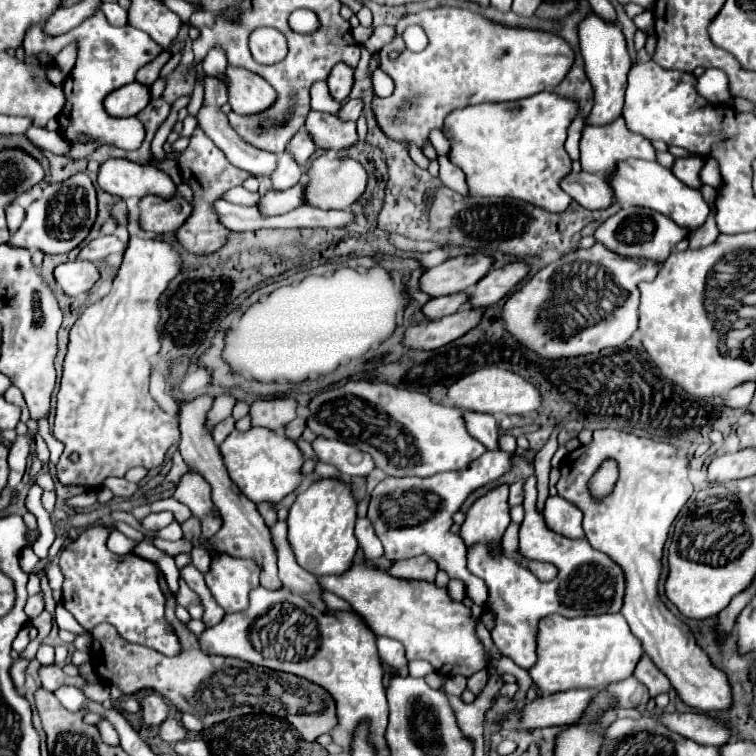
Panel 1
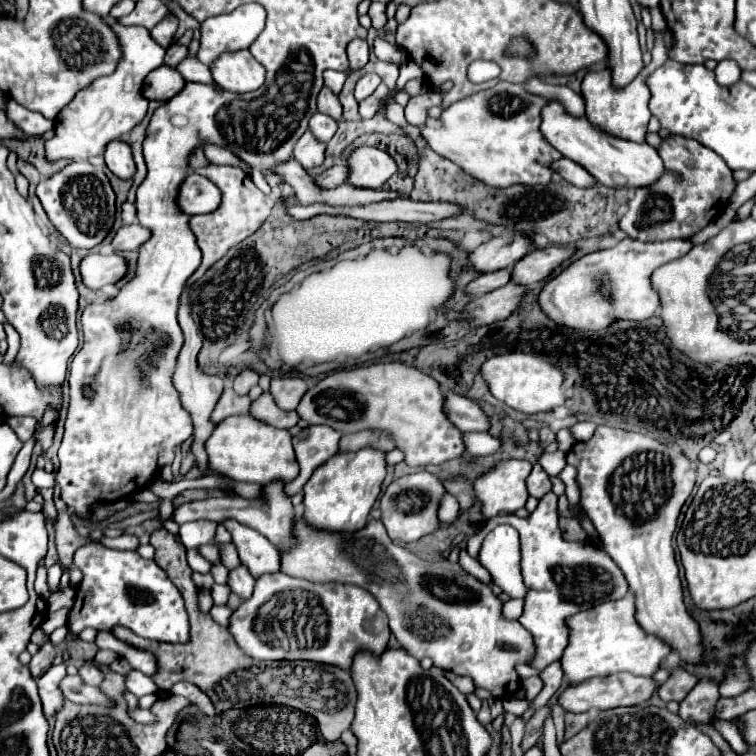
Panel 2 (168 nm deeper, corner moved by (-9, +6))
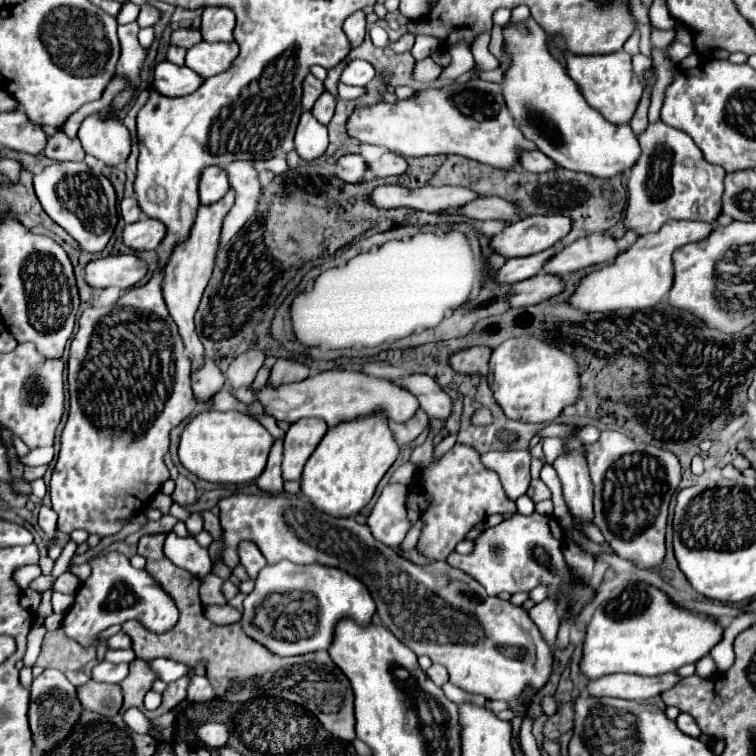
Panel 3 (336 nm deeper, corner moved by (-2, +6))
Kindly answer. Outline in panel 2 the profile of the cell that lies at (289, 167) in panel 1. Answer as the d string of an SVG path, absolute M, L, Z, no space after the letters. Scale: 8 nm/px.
M305 132L295 144L293 158L307 170L307 168L315 168L315 166L323 164L323 158L325 158L323 152L325 152L325 144L317 142L311 136L311 132Z

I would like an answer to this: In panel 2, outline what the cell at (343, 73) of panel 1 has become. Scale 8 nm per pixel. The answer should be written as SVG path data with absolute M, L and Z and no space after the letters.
M353 40L347 46L347 56L349 56L349 72L357 72L361 70L367 60L369 60L369 48L365 40Z

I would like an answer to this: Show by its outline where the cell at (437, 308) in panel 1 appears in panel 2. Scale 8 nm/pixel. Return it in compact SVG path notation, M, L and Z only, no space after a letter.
M509 268L505 270L497 270L497 272L489 272L489 274L481 274L475 280L471 280L465 286L465 294L469 296L483 296L487 292L493 292L495 288L501 288L509 282Z

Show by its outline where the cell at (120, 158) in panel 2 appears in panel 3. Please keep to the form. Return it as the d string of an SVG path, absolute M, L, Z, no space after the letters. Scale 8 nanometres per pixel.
M102 112L84 118L78 140L86 154L108 166L116 166L130 156L130 130L118 118L104 116Z

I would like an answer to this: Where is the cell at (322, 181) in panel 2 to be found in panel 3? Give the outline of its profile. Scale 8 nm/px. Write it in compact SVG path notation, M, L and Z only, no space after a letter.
M346 154L336 164L336 176L344 182L358 184L364 180L366 172L368 172L366 160L362 156L356 156L356 154Z

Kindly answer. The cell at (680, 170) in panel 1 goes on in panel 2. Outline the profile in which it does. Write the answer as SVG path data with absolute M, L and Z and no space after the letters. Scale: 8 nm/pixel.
M669 136L663 140L659 156L663 158L665 168L681 174L679 184L671 174L665 174L649 188L637 188L619 220L619 228L629 238L641 242L661 242L671 238L687 240L703 230L719 212L723 212L735 188L735 180L727 164L713 150L683 136Z

